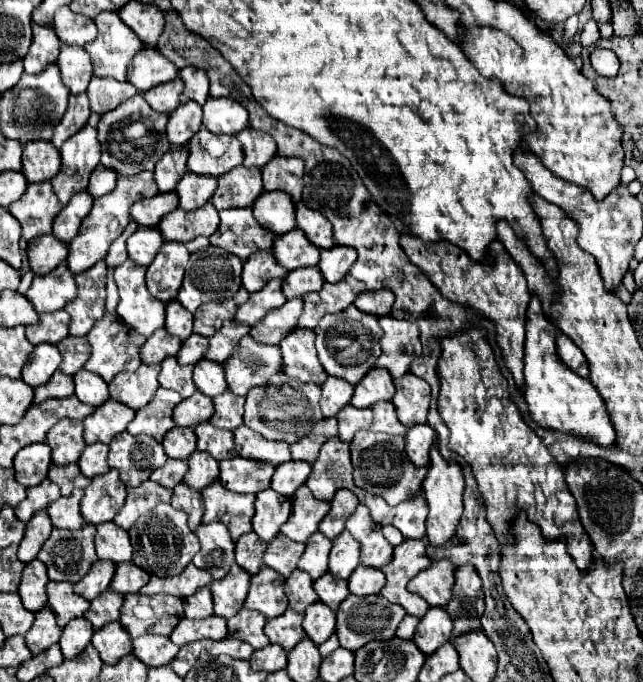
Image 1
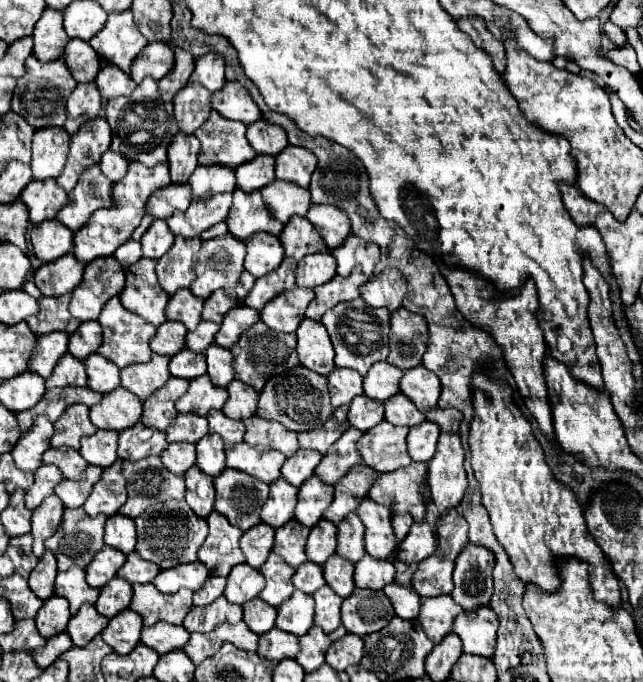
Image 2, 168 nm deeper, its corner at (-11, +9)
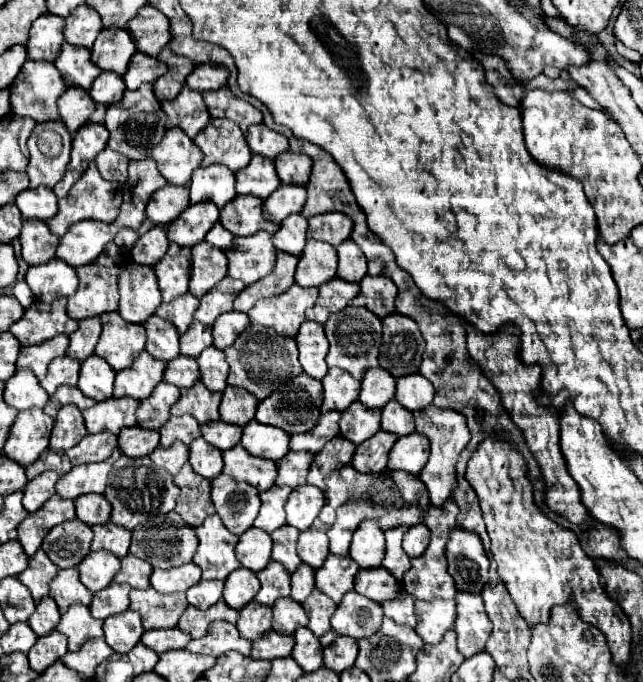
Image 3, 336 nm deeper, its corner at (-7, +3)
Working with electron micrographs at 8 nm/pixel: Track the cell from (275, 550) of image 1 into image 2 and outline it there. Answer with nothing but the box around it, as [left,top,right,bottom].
[273,520,309,568]

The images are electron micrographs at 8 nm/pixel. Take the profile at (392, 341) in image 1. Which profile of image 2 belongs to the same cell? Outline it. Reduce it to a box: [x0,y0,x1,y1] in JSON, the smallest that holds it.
[387,306,429,370]

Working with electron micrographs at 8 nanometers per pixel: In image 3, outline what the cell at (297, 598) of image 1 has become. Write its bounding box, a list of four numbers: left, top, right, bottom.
[291,564,315,602]

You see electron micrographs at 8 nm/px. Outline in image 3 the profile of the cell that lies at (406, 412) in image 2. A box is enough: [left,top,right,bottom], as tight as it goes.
[381,400,415,436]

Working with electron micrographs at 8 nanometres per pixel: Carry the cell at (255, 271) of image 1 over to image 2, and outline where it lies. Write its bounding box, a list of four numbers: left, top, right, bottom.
[245,232,285,278]

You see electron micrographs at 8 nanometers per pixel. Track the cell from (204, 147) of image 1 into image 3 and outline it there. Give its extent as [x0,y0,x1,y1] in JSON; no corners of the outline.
[195,120,251,172]

